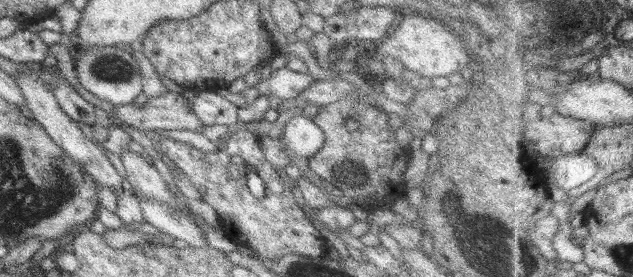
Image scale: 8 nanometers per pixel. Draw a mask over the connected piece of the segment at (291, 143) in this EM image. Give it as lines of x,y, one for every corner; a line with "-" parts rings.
296,114
285,122
280,140
290,155
298,155
307,161
322,148
324,139
323,132
310,118

